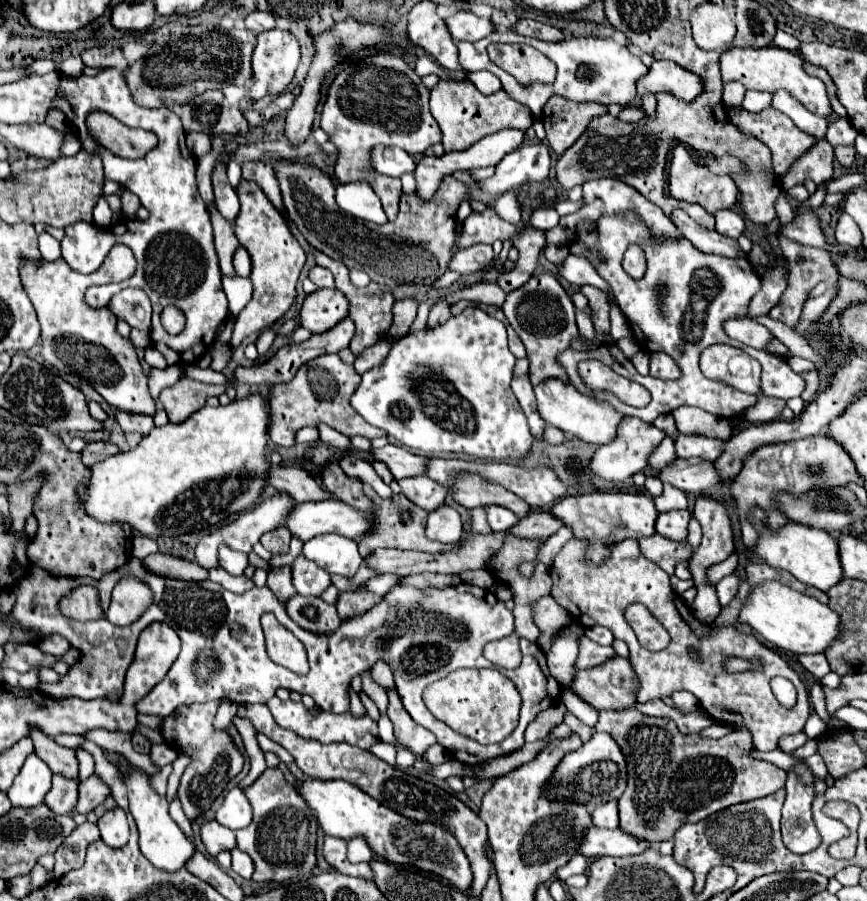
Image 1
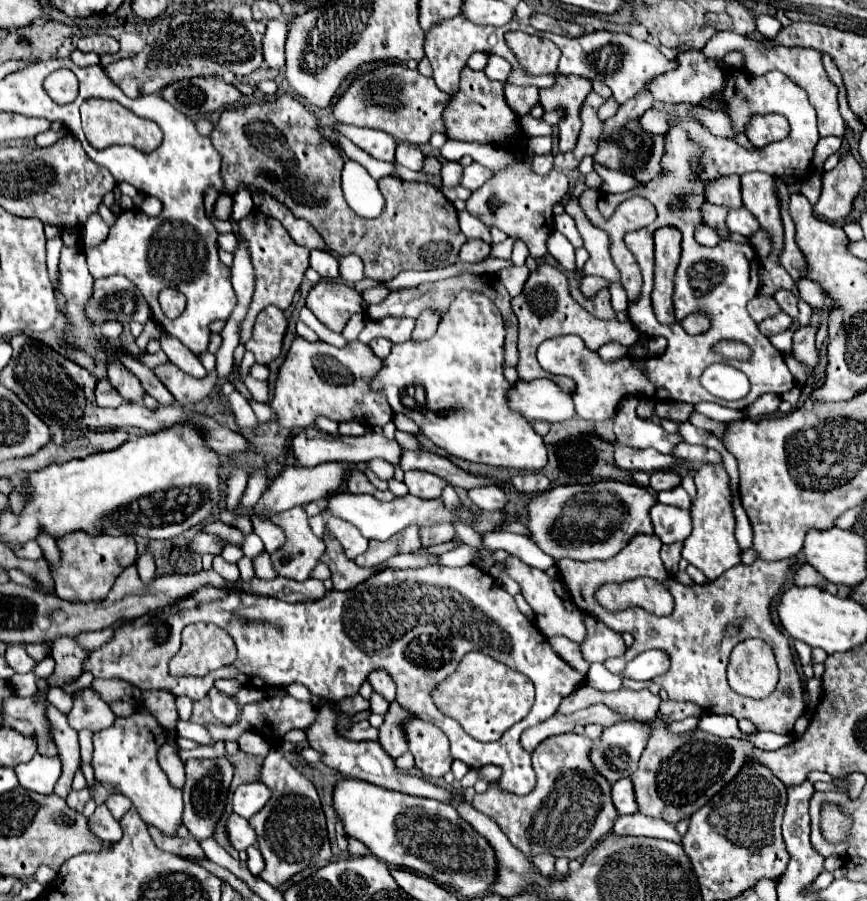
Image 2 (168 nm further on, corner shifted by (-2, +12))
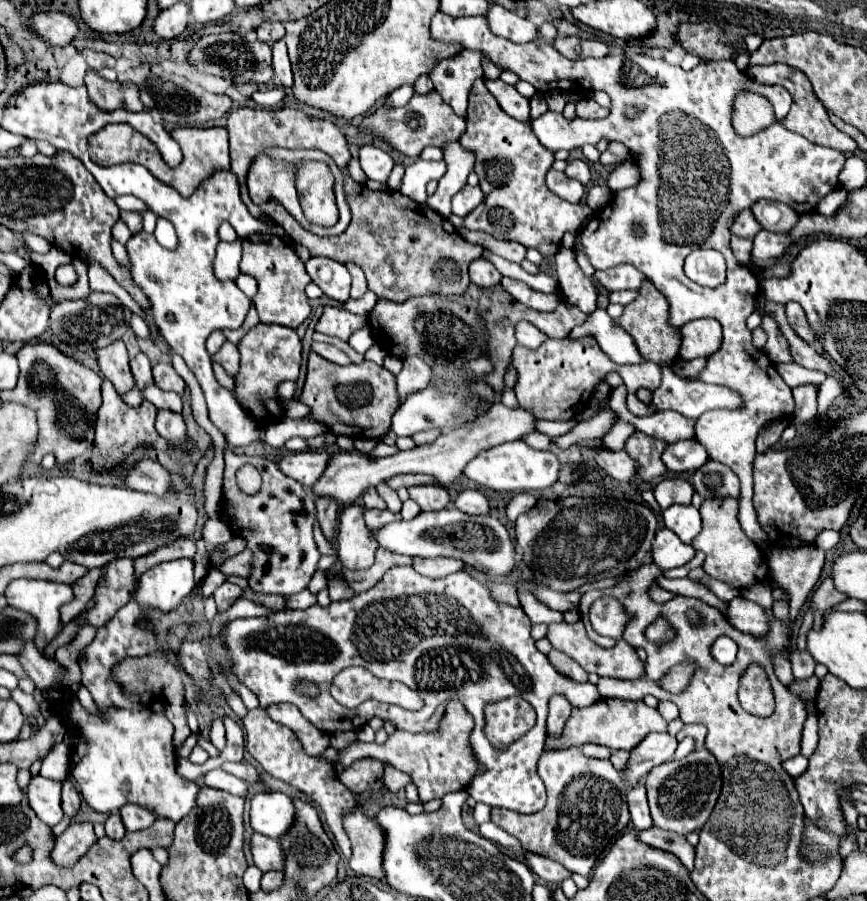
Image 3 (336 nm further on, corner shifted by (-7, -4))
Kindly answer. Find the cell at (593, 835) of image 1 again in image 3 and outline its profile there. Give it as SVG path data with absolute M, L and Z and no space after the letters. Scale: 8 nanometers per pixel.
M652 826L652 828L648 828L648 830L638 832L636 838L642 840L644 844L652 846L652 848L672 852L676 858L680 858L680 862L682 862L688 870L694 868L694 848L686 842L684 836L674 834L674 832L664 832L664 830Z

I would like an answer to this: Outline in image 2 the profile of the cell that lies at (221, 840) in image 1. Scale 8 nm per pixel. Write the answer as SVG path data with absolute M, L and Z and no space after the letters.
M231 814L231 818L227 820L227 830L229 830L229 840L231 844L237 848L237 850L247 850L249 846L255 844L257 840L257 834L253 832L249 820L237 816L237 814Z

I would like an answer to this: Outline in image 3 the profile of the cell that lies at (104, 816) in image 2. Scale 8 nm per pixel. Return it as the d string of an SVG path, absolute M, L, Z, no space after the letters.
M110 814L108 820L106 820L106 824L104 824L104 828L106 828L106 836L112 838L112 840L122 840L122 836L126 834L124 824L122 824L122 820L120 820L118 814Z

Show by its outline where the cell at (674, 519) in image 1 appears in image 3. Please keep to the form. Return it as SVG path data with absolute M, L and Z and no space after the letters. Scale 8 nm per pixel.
M660 528L652 544L652 556L654 564L658 564L662 570L670 570L692 560L694 548L690 544L684 544L672 530Z

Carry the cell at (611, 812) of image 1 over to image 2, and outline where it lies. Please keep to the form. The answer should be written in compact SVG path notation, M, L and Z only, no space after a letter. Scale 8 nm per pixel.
M621 778L613 784L613 804L619 814L633 814L639 810L635 796L633 796L631 778Z

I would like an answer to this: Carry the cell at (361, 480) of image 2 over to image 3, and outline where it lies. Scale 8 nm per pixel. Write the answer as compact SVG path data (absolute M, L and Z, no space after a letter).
M372 508L372 510L364 510L364 520L366 520L366 526L370 528L370 530L374 530L374 528L380 528L380 526L384 526L384 524L388 524L388 522L394 522L394 520L398 520L400 518L400 514L394 514L394 512L390 512L390 510L376 510L376 508Z

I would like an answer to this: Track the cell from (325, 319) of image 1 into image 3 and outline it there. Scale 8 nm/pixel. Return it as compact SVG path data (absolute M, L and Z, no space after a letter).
M326 306L316 324L316 330L322 334L328 334L328 336L336 336L340 340L348 340L354 330L364 328L364 326L368 326L366 316L352 314L338 306Z

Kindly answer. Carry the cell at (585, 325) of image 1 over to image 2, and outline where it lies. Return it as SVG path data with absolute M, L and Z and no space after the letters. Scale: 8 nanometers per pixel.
M611 342L611 344L605 344L605 346L601 346L599 350L597 350L597 354L599 354L599 358L603 360L603 362L611 362L611 360L621 360L623 356L627 356L627 348L623 348L621 344L617 344L617 342Z

